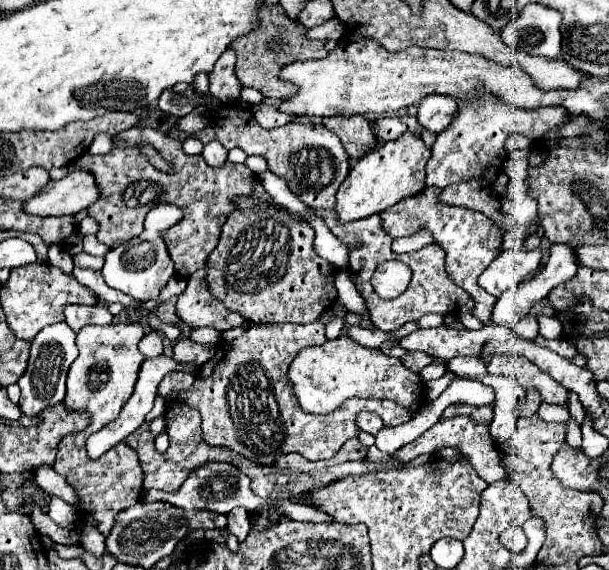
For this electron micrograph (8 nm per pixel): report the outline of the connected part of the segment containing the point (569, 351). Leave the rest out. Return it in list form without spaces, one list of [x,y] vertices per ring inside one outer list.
[[[539,335],[539,337],[535,337],[535,343],[541,345],[541,347],[547,347],[547,349],[551,349],[551,351],[555,351],[557,355],[561,355],[561,357],[565,357],[565,359],[571,359],[571,361],[573,361],[575,365],[579,365],[579,367],[585,367],[585,357],[581,357],[581,355],[575,351],[575,347],[573,347],[569,341],[565,341],[565,339],[547,341],[547,339],[543,339],[543,337]]]

